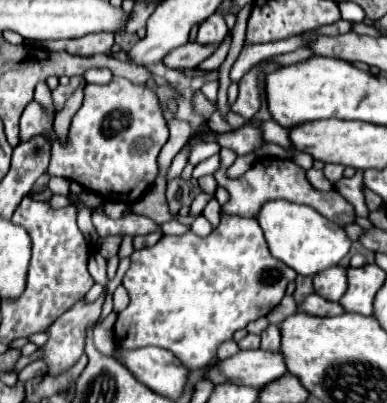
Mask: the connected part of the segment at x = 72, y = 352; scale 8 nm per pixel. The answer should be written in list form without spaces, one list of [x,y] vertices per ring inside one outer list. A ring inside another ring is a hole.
[[[104,297],[96,299],[90,305],[78,301],[48,329],[50,341],[42,349],[44,349],[44,361],[50,367],[50,375],[58,375],[70,369],[80,359],[80,355],[84,353],[86,327],[98,321],[102,303]]]

